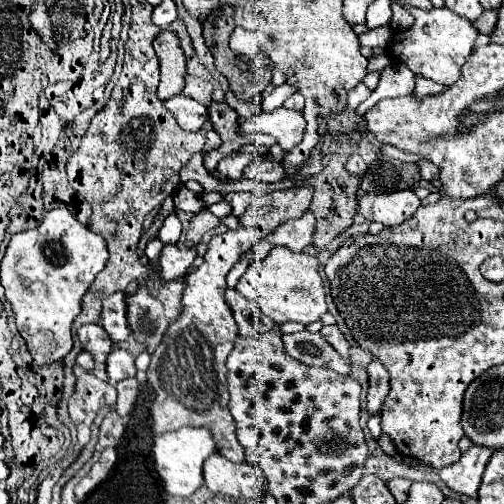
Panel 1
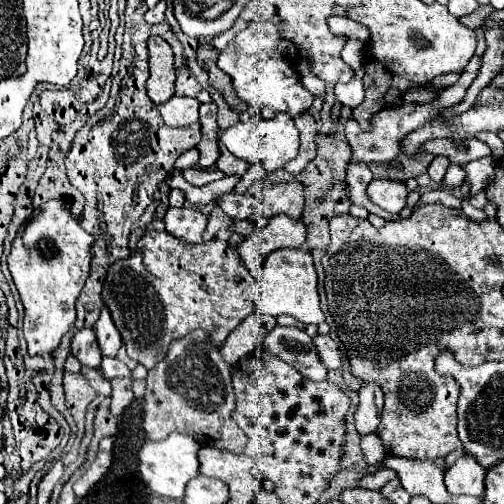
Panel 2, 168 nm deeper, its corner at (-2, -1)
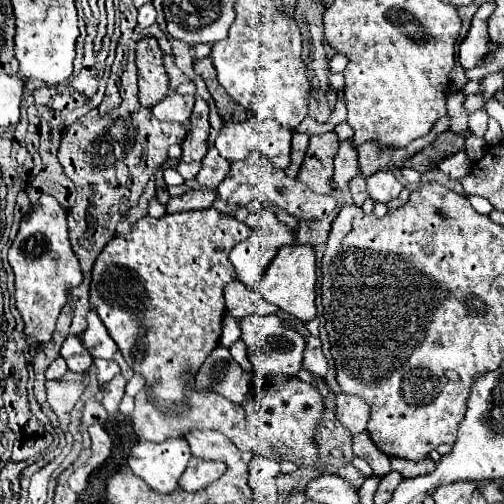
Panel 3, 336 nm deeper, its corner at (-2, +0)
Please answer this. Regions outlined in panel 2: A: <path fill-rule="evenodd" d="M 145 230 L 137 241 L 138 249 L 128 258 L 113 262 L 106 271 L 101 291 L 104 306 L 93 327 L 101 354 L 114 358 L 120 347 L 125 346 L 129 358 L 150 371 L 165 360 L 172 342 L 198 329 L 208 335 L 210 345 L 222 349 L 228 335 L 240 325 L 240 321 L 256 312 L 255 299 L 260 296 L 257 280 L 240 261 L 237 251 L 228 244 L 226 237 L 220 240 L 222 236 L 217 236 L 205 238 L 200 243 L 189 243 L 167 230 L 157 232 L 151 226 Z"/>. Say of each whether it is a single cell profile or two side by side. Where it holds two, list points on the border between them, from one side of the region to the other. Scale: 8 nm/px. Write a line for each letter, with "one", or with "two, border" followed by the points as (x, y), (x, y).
A: two, border (104, 304), (114, 325), (123, 345)

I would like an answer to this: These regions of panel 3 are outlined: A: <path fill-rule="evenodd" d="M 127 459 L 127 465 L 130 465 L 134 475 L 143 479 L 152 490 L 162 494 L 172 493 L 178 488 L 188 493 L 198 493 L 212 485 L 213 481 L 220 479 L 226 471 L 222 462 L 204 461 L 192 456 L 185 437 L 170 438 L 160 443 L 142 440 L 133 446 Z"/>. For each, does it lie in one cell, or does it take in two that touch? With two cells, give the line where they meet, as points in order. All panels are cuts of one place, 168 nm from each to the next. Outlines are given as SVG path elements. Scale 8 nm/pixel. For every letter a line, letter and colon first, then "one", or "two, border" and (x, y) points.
A: two, border (193, 456), (179, 478), (179, 487)

